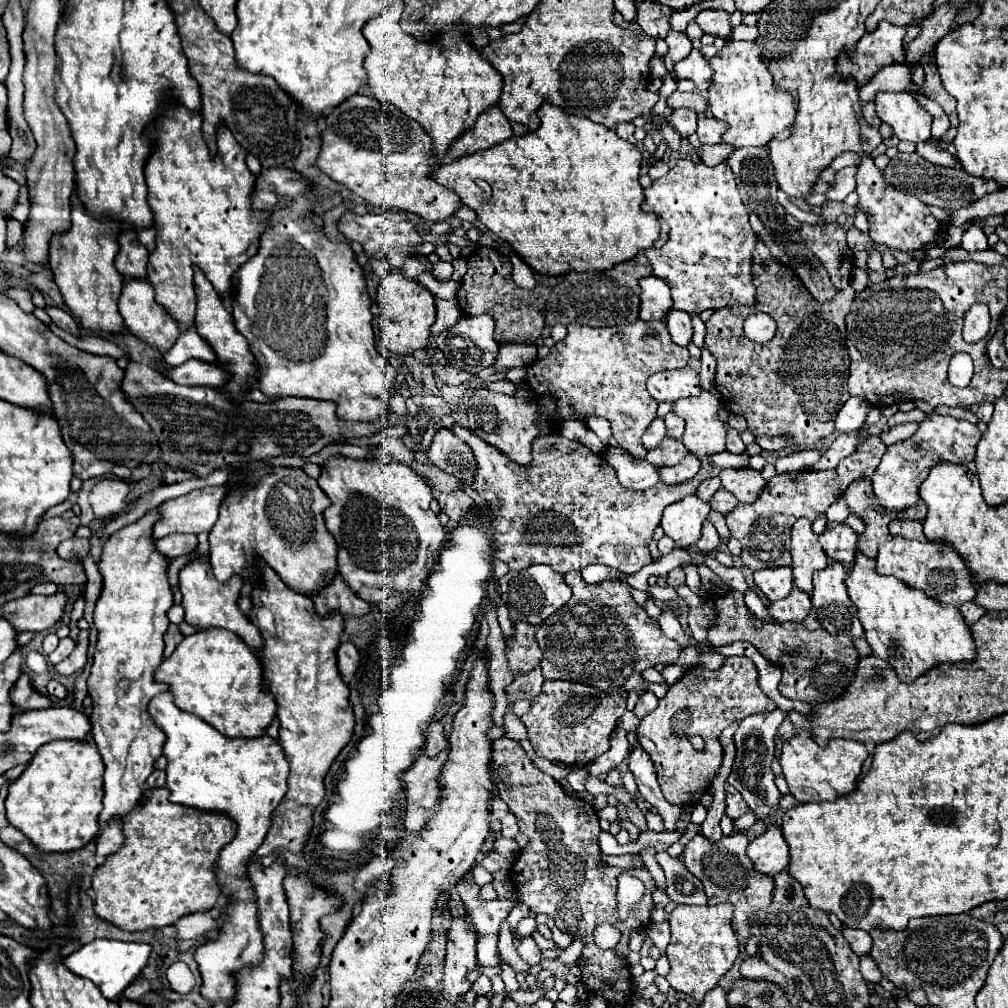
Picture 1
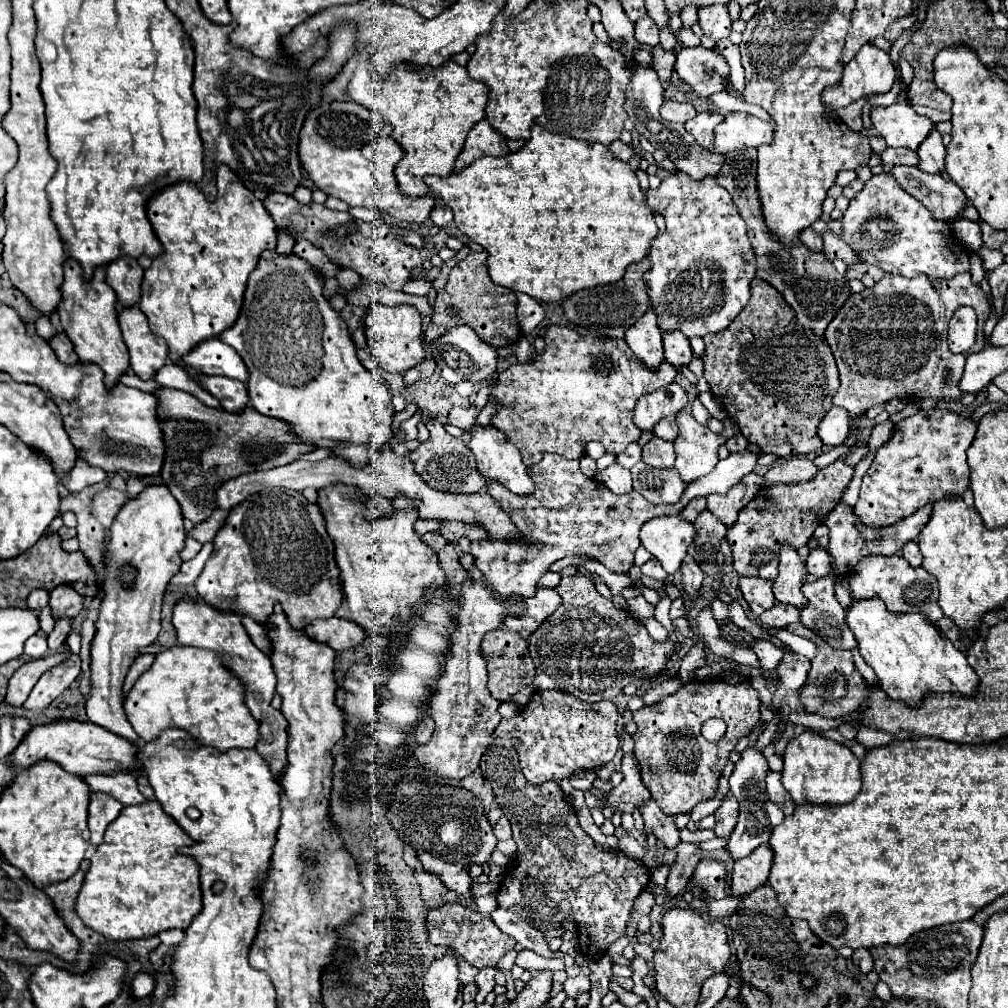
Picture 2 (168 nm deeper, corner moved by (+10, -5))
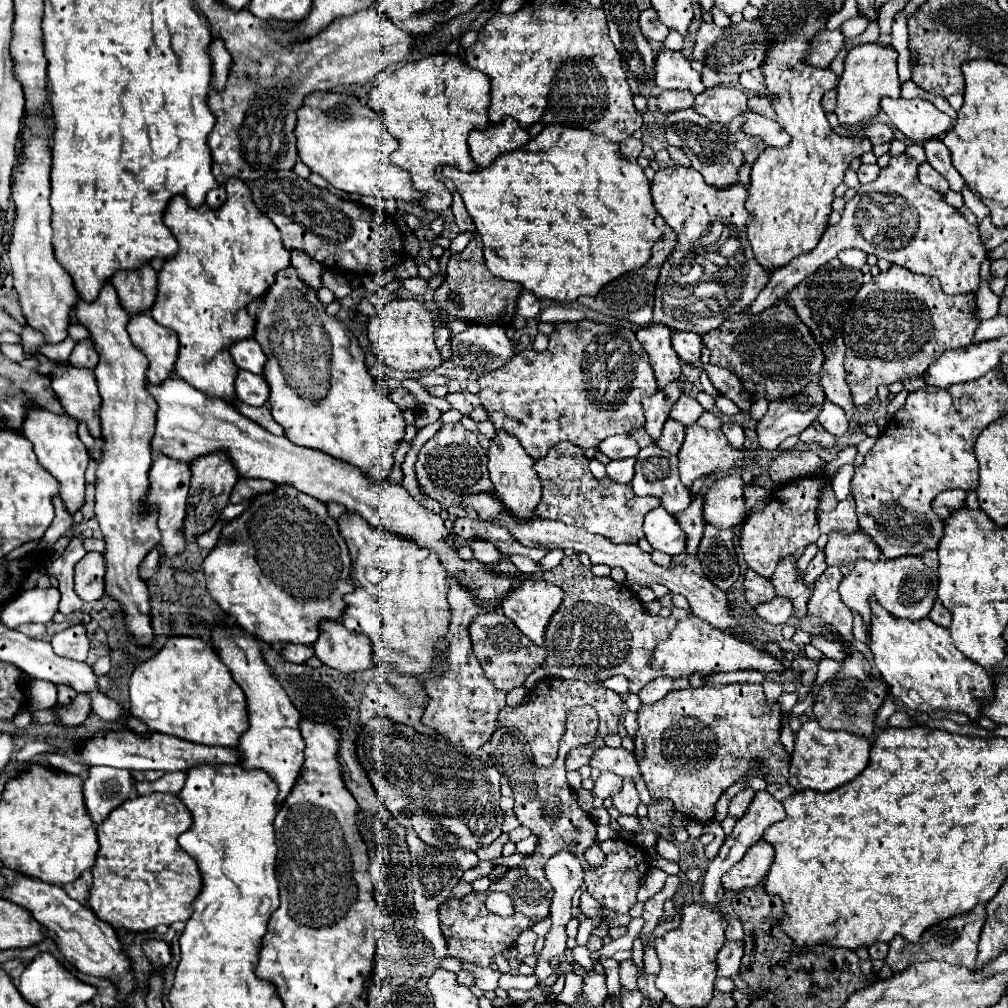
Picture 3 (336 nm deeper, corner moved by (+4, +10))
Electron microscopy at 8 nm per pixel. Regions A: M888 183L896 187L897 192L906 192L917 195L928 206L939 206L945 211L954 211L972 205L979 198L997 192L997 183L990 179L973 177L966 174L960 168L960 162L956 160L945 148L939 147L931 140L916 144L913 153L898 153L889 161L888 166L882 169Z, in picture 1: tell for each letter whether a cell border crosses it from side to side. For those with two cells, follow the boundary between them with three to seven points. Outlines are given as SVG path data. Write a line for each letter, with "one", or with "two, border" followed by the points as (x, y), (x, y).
A: two, border (913, 151), (933, 163), (959, 167)

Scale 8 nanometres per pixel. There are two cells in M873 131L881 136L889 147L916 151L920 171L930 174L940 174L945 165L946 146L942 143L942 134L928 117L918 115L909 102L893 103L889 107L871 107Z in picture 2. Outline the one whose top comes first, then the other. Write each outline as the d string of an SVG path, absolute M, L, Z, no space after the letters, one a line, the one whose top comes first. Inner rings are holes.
M909 102L893 103L889 107L871 107L873 131L881 136L889 147L916 151L930 134L935 124L928 117L918 115Z
M936 126L924 139L924 143L916 150L919 163L916 167L920 171L930 174L940 174L945 165L946 146L942 143L942 134L937 131Z

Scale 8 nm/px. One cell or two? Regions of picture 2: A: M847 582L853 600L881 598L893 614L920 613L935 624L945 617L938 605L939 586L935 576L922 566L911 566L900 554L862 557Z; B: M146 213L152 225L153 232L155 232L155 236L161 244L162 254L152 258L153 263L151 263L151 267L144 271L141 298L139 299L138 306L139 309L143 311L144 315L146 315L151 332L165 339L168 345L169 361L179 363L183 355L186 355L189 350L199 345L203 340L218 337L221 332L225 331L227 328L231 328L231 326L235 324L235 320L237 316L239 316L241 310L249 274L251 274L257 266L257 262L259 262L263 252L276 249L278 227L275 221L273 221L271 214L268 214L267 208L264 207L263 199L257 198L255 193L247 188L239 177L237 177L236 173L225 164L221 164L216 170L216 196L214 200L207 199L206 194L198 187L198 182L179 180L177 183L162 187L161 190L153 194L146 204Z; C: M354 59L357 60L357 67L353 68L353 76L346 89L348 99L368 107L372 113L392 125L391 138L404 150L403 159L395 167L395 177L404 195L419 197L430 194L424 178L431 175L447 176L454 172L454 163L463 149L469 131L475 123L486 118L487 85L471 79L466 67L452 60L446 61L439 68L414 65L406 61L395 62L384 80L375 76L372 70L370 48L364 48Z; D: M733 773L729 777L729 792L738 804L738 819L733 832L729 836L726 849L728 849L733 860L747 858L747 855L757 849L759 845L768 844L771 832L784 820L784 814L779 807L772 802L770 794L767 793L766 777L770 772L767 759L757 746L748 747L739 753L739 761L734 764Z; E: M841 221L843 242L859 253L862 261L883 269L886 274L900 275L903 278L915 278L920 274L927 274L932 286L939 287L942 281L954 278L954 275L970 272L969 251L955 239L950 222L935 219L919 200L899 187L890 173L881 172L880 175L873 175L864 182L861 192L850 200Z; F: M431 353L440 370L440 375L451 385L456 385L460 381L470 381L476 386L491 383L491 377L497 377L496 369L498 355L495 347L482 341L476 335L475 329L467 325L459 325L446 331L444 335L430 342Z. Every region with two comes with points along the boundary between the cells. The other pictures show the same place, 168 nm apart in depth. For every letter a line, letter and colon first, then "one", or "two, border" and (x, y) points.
A: one
B: one
C: one
D: one
E: one
F: one

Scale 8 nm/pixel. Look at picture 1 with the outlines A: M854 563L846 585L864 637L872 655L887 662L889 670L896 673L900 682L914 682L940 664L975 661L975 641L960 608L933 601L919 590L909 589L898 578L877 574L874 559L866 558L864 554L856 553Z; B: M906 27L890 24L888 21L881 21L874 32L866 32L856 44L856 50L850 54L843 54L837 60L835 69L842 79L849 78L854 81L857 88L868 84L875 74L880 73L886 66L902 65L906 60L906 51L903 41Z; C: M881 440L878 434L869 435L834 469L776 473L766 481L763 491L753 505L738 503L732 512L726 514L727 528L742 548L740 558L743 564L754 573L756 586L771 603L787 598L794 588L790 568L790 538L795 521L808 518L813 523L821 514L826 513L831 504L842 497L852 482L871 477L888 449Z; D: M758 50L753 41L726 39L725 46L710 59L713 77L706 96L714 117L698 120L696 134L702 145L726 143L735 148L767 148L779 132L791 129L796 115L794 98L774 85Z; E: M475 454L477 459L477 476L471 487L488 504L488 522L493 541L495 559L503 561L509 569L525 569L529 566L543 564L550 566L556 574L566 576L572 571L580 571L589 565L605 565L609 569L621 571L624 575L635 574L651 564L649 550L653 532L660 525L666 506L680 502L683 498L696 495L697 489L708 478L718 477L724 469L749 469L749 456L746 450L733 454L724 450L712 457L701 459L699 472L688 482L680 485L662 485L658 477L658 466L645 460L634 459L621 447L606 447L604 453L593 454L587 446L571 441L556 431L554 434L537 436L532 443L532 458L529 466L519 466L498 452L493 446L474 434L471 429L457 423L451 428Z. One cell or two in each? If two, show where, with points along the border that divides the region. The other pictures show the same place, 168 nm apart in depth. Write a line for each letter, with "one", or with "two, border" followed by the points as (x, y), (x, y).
A: one
B: one
C: two, border (789, 566), (767, 567), (754, 573)
D: two, border (713, 117), (723, 120), (727, 125), (721, 137), (722, 142)
E: two, border (602, 455), (613, 468), (616, 479), (628, 489), (644, 490), (659, 480)

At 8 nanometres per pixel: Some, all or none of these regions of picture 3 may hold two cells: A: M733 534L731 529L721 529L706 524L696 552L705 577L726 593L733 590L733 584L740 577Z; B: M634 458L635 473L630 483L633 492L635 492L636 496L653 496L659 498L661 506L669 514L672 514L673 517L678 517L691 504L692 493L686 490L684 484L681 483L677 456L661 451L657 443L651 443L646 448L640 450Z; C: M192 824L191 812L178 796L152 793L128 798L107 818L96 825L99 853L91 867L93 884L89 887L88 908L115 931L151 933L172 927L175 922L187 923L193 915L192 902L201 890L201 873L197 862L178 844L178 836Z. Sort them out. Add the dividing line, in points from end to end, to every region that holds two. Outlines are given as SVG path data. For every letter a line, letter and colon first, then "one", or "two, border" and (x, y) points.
A: one
B: one
C: one

